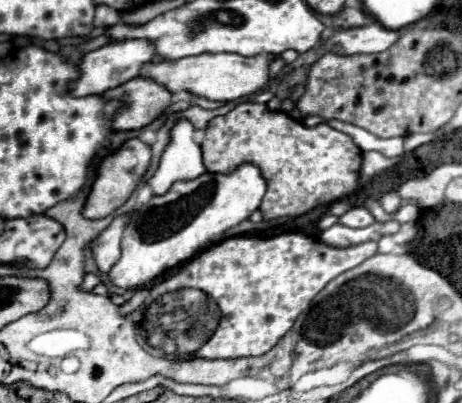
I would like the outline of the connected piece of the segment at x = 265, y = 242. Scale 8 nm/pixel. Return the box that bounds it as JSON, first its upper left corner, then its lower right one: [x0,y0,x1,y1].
[148,233,376,359]

